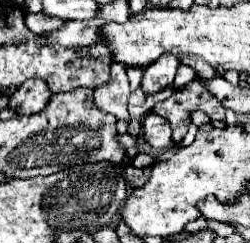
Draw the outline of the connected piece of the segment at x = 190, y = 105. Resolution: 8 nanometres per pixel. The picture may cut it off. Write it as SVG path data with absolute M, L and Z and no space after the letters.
M199 80L189 82L183 90L173 92L167 100L155 104L153 112L161 114L169 120L173 128L173 142L181 142L187 134L187 126L191 124L191 112L195 110L211 110L211 96L199 84Z

